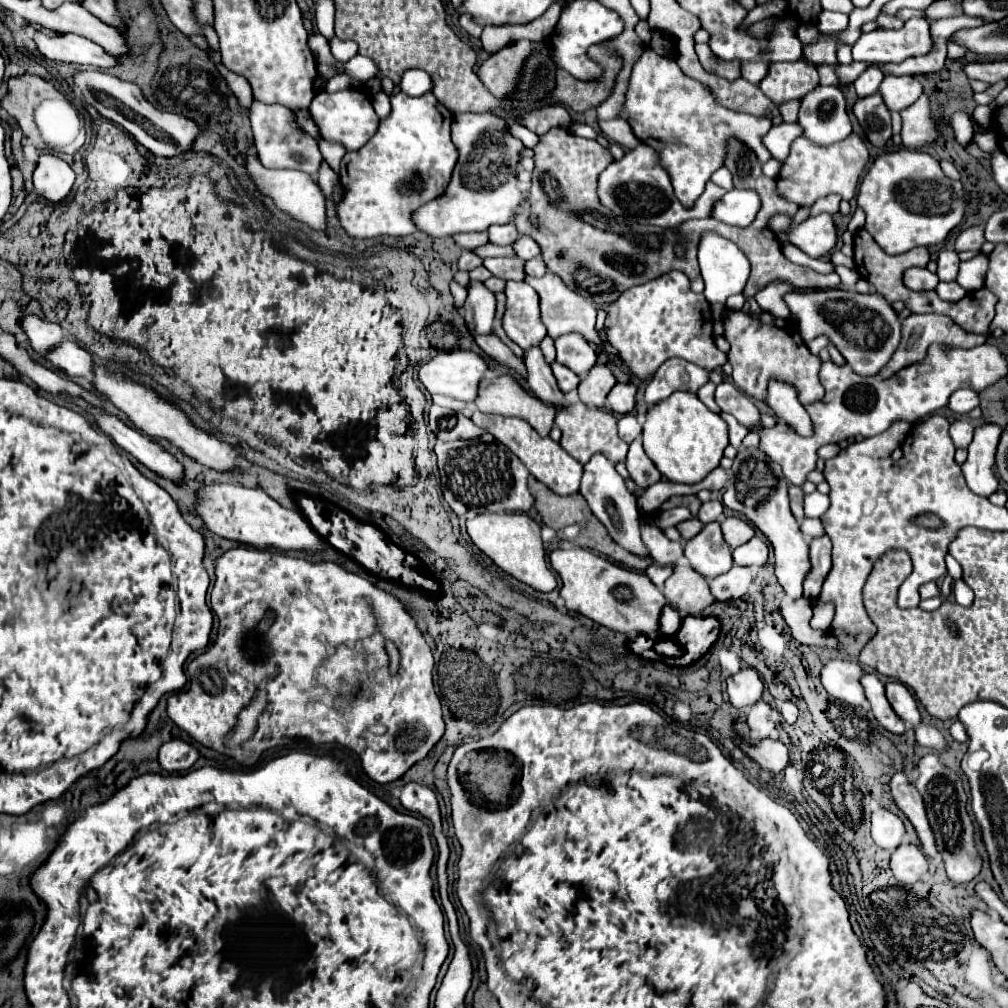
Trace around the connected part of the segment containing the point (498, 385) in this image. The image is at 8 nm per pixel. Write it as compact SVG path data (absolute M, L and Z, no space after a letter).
M503 374L499 378L483 378L483 382L479 384L479 398L475 400L475 406L481 412L487 414L501 414L501 416L517 416L527 420L541 436L549 436L551 428L553 428L553 420L557 414L557 408L535 398L527 388L523 388L517 378L513 374Z

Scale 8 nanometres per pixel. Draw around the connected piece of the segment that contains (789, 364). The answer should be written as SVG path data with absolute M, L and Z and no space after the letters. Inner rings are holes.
M729 310L725 314L725 338L731 344L729 362L733 364L733 382L747 396L765 402L767 382L781 380L797 390L799 402L807 404L824 396L824 388L819 382L821 358L813 356L799 336L797 326L789 320L779 320L769 312L745 314L741 310Z

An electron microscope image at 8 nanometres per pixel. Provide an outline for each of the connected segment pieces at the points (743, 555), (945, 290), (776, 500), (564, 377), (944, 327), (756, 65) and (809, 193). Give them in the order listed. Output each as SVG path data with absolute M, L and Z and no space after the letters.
M753 536L749 542L733 550L733 560L739 566L763 566L767 562L767 544L761 536Z
M939 282L939 286L935 290L947 302L957 302L957 300L961 300L967 294L967 290L961 288L957 282Z
M761 448L739 450L729 470L723 504L743 514L769 538L775 550L775 574L777 574L779 584L783 586L785 594L791 600L801 598L803 578L805 578L805 572L809 570L809 546L805 544L799 524L789 510L787 478L783 478L783 472L779 470L779 466L775 466L775 462L771 462L771 458L767 458L767 454Z
M553 362L551 368L553 368L553 374L557 378L557 384L559 384L559 388L563 392L569 392L569 390L577 388L577 384L579 384L581 378L577 374L573 374L573 370L567 370L567 366L563 366L559 362Z
M911 314L907 320L903 320L903 342L899 344L899 350L895 350L895 354L891 356L891 362L887 362L887 366L883 366L883 370L879 372L879 378L891 378L901 368L911 366L911 364L919 362L921 358L925 358L927 348L933 342L943 342L943 344L951 344L951 346L959 346L959 348L975 348L975 346L983 344L985 340L987 340L985 334L967 332L961 326L957 326L949 316L939 316L939 314Z
M743 62L743 78L751 84L759 84L763 76L767 76L769 64L767 62Z
M853 132L843 142L835 142L831 146L817 146L809 138L801 136L791 144L791 152L779 172L779 192L787 200L793 200L799 206L811 206L815 204L815 200L827 194L839 194L841 198L851 200L855 196L857 182L867 162L869 162L869 150L857 132Z

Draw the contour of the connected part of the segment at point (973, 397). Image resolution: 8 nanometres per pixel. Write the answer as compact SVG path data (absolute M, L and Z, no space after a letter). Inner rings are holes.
M971 388L957 390L949 398L949 408L953 412L957 412L957 414L967 414L967 412L971 412L977 406L979 406L979 392L975 392Z

